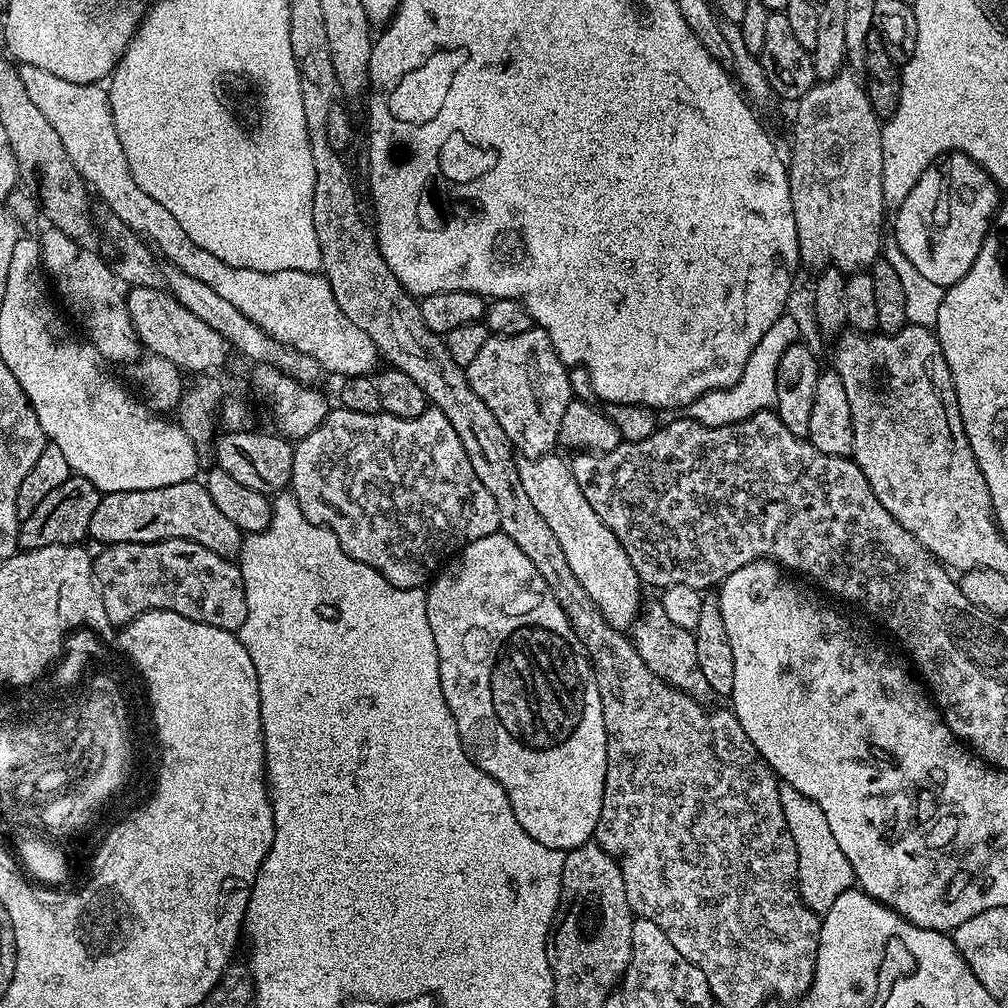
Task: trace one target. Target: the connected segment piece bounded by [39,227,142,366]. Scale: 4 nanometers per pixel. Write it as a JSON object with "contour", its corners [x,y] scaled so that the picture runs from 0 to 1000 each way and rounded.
{"contour":[[[49,225],[47,229],[45,234],[39,235],[40,261],[44,264],[47,277],[54,283],[58,298],[60,293],[59,301],[65,310],[67,305],[66,313],[74,318],[77,325],[79,320],[78,328],[108,362],[134,362],[140,356],[141,342],[127,311],[124,283],[112,270],[112,263],[103,259],[99,252],[80,246],[77,240],[73,240],[73,236],[62,228]]]}

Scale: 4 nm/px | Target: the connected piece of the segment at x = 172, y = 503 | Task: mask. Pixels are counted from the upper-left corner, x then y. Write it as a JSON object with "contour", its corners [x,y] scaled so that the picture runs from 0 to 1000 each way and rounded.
{"contour":[[[197,475],[177,478],[173,482],[161,482],[157,486],[133,486],[132,488],[109,488],[100,491],[97,506],[93,506],[93,514],[89,514],[87,532],[96,536],[96,541],[106,542],[121,538],[137,538],[148,540],[158,536],[191,536],[204,546],[212,546],[212,550],[227,554],[237,553],[240,529],[236,522],[228,518],[212,502],[203,481]]]}

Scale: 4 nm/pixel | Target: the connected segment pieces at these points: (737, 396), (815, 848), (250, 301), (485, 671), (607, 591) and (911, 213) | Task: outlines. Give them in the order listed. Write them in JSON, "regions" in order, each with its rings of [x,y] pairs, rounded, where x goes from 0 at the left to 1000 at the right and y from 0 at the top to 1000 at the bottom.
{"regions":[[[[785,312],[773,313],[756,331],[756,339],[748,345],[748,351],[740,359],[740,367],[736,367],[736,375],[723,385],[714,385],[710,389],[702,389],[699,393],[691,395],[688,401],[683,402],[681,413],[684,417],[690,417],[696,423],[711,425],[728,419],[736,419],[753,409],[761,409],[770,400],[770,372],[772,363],[776,359],[776,351],[784,347],[795,336],[794,321]]],[[[780,777],[774,779],[776,792],[776,808],[780,808],[780,819],[784,819],[784,831],[788,831],[788,839],[792,843],[792,875],[794,889],[798,898],[806,905],[816,907],[831,895],[831,891],[841,881],[846,880],[845,860],[831,840],[827,827],[823,827],[823,819],[819,816],[819,808],[815,808],[815,800],[800,788],[788,784],[788,780]]],[[[20,63],[18,70],[22,77],[22,85],[26,85],[26,93],[30,93],[34,105],[42,109],[50,125],[54,125],[58,137],[62,137],[62,145],[65,145],[65,153],[69,153],[69,161],[73,161],[83,182],[94,193],[95,190],[99,193],[112,215],[121,219],[129,229],[146,239],[166,261],[177,264],[177,268],[188,272],[188,276],[194,276],[196,280],[208,284],[208,288],[224,296],[224,300],[228,300],[232,308],[240,308],[240,312],[244,312],[244,315],[248,315],[248,319],[255,321],[268,335],[284,342],[285,345],[291,345],[312,355],[322,370],[334,369],[334,374],[340,375],[363,373],[374,368],[375,350],[371,339],[367,339],[367,335],[359,327],[355,327],[355,323],[351,323],[351,319],[347,319],[343,312],[339,312],[335,300],[331,298],[331,288],[327,280],[316,269],[257,270],[256,268],[244,268],[236,264],[228,264],[212,256],[208,248],[200,248],[200,244],[188,240],[188,232],[185,232],[185,228],[177,224],[177,216],[173,216],[173,212],[169,212],[169,208],[165,208],[161,200],[153,200],[153,196],[149,196],[149,192],[145,192],[145,188],[137,185],[137,181],[133,181],[133,173],[129,173],[129,161],[125,161],[125,149],[121,149],[121,141],[117,141],[117,129],[113,125],[113,113],[109,109],[106,90],[99,83],[65,81],[65,77],[57,77],[55,73],[50,73],[46,69],[38,69],[38,65],[29,63]]],[[[494,527],[482,534],[474,534],[474,538],[466,538],[451,549],[432,568],[423,586],[423,613],[427,613],[427,629],[431,629],[431,641],[435,645],[438,688],[454,720],[454,728],[462,748],[479,766],[486,768],[486,772],[490,772],[494,780],[498,780],[498,784],[502,784],[506,800],[510,804],[510,812],[518,815],[518,823],[522,823],[522,827],[526,827],[530,835],[538,835],[538,839],[557,843],[566,843],[584,836],[590,830],[593,812],[597,808],[597,788],[601,776],[601,720],[597,712],[597,692],[593,688],[593,677],[587,657],[579,648],[577,637],[573,629],[569,629],[569,621],[565,621],[558,601],[554,601],[554,593],[546,589],[542,573],[534,569],[530,558],[526,558],[526,554],[522,554],[522,550],[518,550],[518,546],[514,546],[514,542],[506,538],[506,534]]],[[[545,450],[543,452],[529,452],[527,454],[513,455],[514,474],[518,474],[518,482],[525,492],[527,500],[538,510],[538,515],[550,526],[550,534],[554,534],[559,548],[562,550],[562,558],[565,558],[565,565],[569,565],[569,573],[581,581],[581,589],[589,593],[589,601],[597,605],[597,613],[605,621],[619,625],[630,619],[631,612],[637,606],[637,594],[635,595],[635,583],[637,576],[635,570],[625,562],[625,554],[621,554],[621,548],[617,546],[617,540],[613,534],[609,534],[609,528],[593,510],[589,510],[589,505],[585,503],[585,498],[581,498],[581,490],[577,490],[577,482],[569,478],[569,470],[563,455]]],[[[942,151],[918,169],[907,188],[888,207],[887,241],[923,280],[949,282],[966,264],[993,197],[993,188],[972,164],[958,153]]]]}

